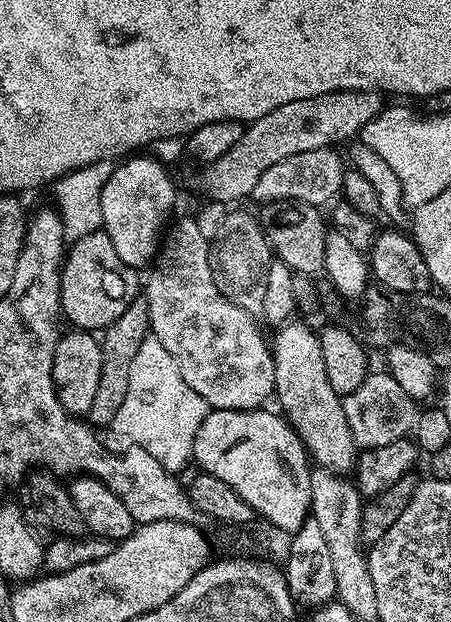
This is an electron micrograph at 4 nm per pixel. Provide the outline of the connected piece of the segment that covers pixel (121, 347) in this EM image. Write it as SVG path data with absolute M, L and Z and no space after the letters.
M137 297L108 327L105 327L100 339L100 348L102 349L102 374L98 377L98 390L94 396L94 401L90 405L86 416L87 422L93 427L111 428L114 417L118 417L118 409L122 409L122 401L126 397L126 389L130 385L130 365L142 351L142 341L149 338L150 328L148 318L150 309L148 302L142 297Z

